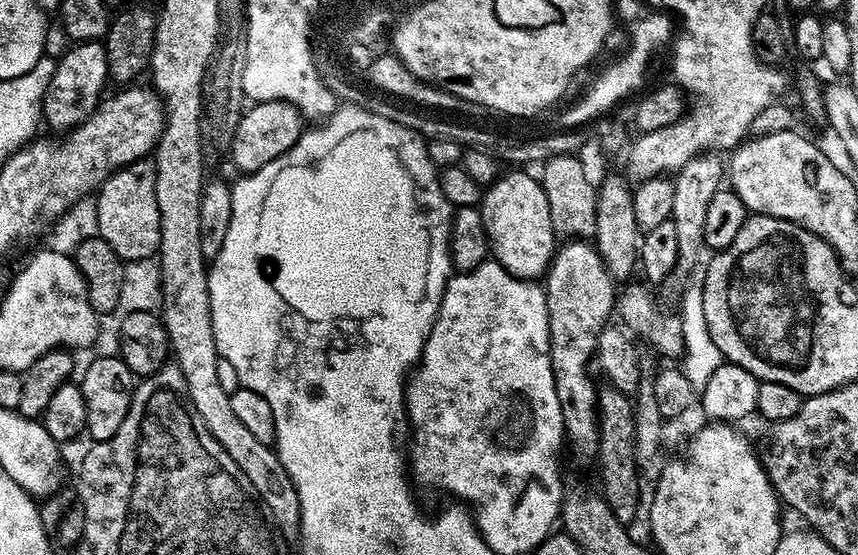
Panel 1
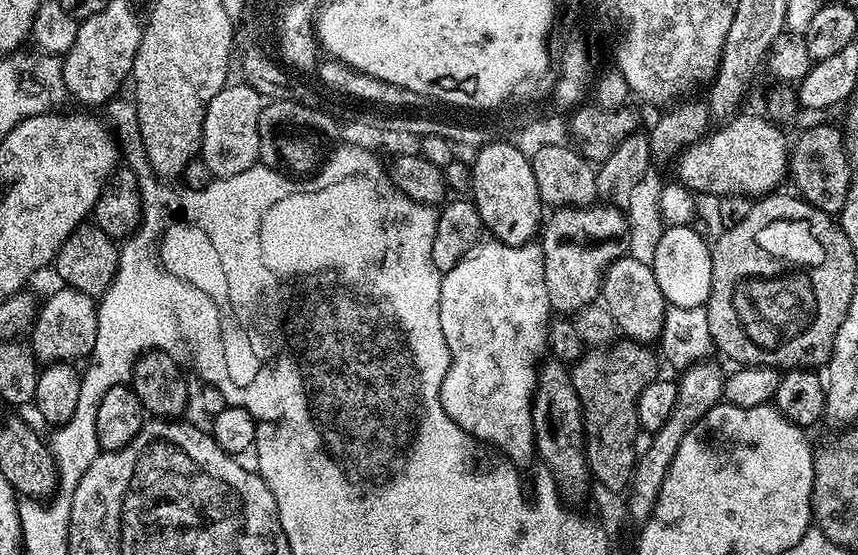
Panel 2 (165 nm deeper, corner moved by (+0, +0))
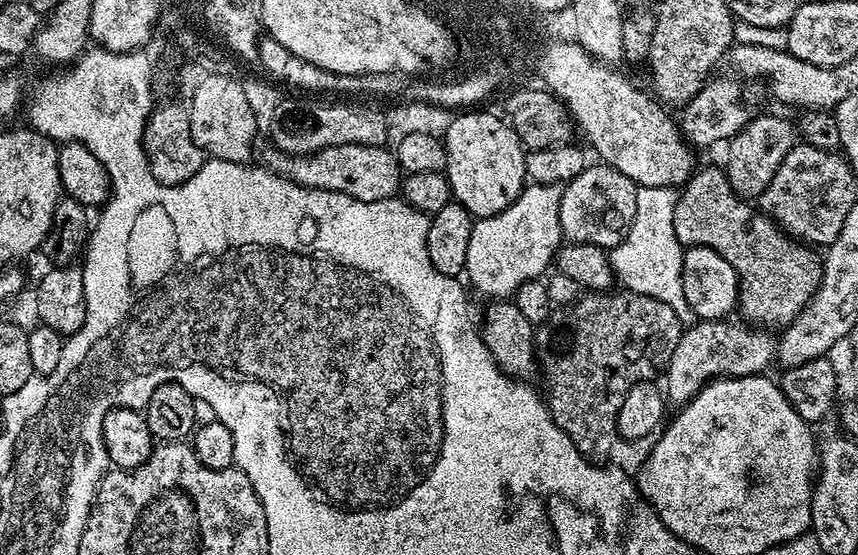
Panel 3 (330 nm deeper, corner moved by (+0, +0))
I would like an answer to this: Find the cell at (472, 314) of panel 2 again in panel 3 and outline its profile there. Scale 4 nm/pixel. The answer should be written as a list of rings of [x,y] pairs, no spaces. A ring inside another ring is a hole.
[[[529,183],[520,191],[516,201],[506,206],[506,210],[493,216],[479,217],[472,225],[470,250],[466,250],[464,271],[467,283],[469,285],[472,283],[482,295],[486,296],[485,298],[512,298],[527,280],[541,279],[549,271],[548,263],[550,265],[553,263],[562,245],[559,224],[559,204],[562,196],[561,185]]]

